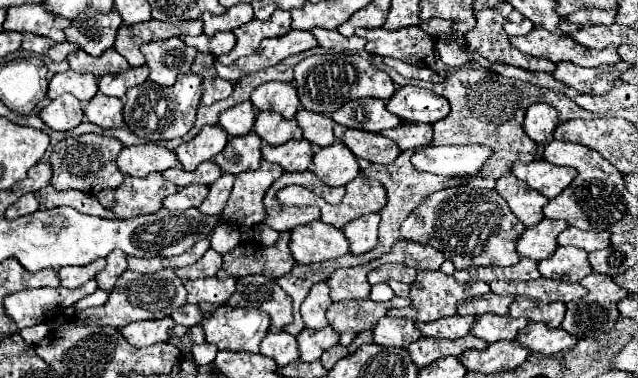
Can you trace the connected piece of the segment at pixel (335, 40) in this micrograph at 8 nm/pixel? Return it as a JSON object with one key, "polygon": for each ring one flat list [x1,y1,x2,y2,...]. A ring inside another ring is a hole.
{"polygon":[[313,28,313,36,317,38,319,46,327,50,341,50,341,52,351,52,351,50,363,50,367,40,359,36,341,36,337,30,323,30,323,28]]}

